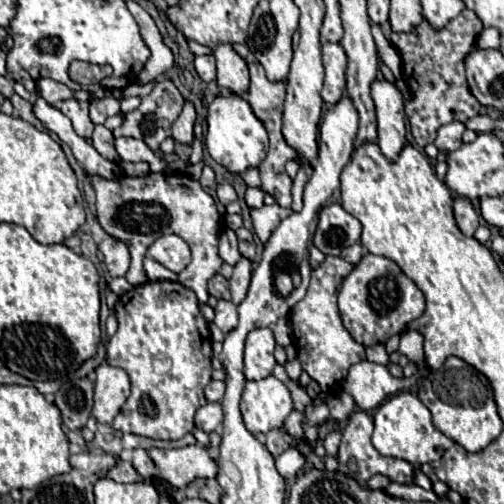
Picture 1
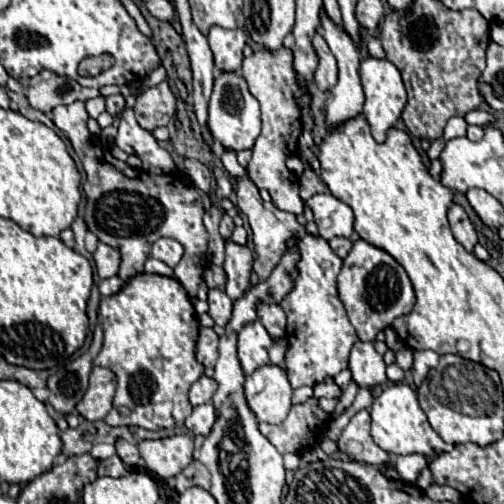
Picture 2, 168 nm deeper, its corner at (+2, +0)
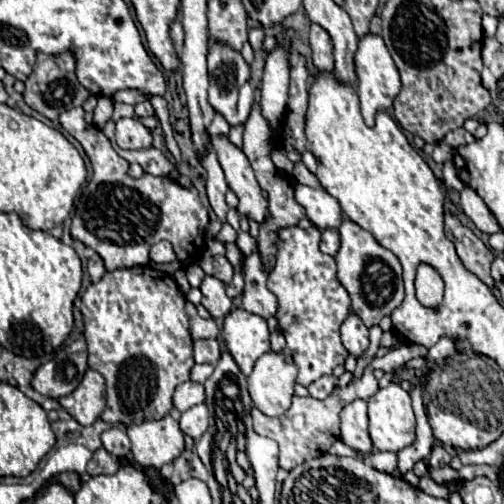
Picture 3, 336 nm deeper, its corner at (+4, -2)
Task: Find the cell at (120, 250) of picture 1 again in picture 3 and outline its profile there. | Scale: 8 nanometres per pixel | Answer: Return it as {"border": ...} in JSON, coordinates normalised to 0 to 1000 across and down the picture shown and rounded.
{"border":[[[183,506],[175,514],[175,542],[179,542],[187,562],[194,562],[210,546],[210,530],[206,530],[206,518],[202,518],[198,506]]]}

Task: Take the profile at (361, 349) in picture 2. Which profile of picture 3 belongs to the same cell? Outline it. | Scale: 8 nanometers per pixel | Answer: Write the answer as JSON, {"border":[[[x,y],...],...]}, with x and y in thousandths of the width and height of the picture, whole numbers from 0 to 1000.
{"border":[[[698,621],[690,625],[690,633],[675,649],[675,661],[679,661],[679,681],[694,704],[702,704],[710,712],[726,700],[726,692],[734,685],[730,653],[722,649],[722,641],[714,641],[714,633],[706,633],[706,625],[698,625]]]}

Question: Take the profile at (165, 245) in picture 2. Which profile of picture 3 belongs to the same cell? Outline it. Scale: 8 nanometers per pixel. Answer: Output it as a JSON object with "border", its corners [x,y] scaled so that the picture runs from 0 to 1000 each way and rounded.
{"border":[[[333,478],[310,482],[298,494],[298,518],[306,518],[306,522],[341,522],[341,518],[349,518],[349,506],[345,506],[341,486]]]}

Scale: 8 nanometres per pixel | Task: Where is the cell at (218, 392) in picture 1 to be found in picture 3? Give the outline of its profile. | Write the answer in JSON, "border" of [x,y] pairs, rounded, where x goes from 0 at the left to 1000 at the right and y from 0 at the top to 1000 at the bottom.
{"border":[[[369,756],[361,764],[349,768],[345,776],[345,808],[353,815],[373,815],[385,804],[405,800],[405,764],[385,760],[385,756]]]}

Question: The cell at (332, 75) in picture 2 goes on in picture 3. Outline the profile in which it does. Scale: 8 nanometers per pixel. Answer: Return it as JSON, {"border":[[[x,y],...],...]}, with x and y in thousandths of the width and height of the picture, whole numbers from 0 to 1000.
{"border":[[[619,46],[619,58],[615,58],[615,97],[619,97],[619,125],[627,141],[659,145],[663,141],[659,85],[655,85],[651,65],[627,46]]]}

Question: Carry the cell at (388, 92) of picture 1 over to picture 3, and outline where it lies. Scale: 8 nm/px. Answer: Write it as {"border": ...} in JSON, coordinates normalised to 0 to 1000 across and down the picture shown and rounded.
{"border":[[[730,65],[726,73],[718,73],[710,81],[710,101],[706,101],[706,149],[710,149],[710,192],[714,192],[714,216],[718,216],[718,232],[722,244],[730,252],[738,252],[746,244],[746,224],[750,220],[774,220],[782,208],[782,196],[790,192],[794,177],[798,177],[798,161],[794,161],[794,145],[774,113],[774,101],[766,97],[758,73]]]}

